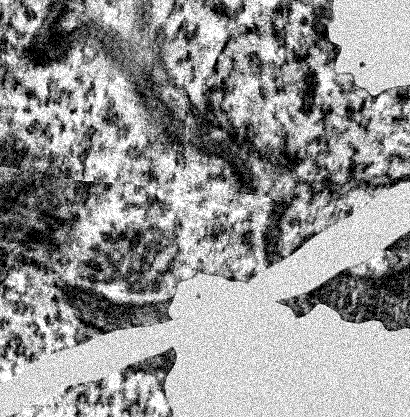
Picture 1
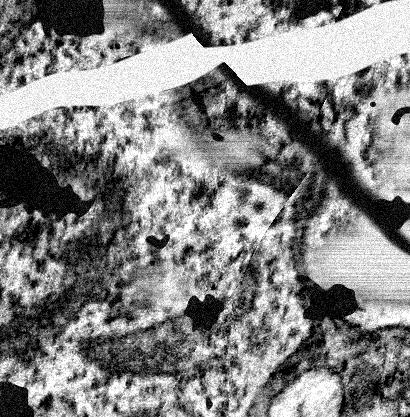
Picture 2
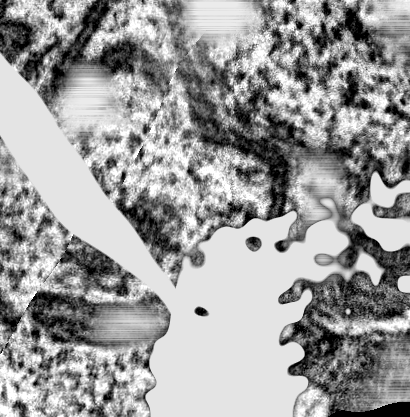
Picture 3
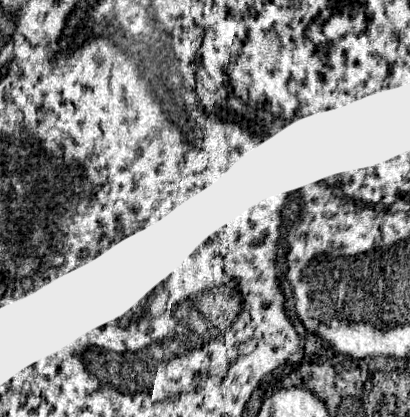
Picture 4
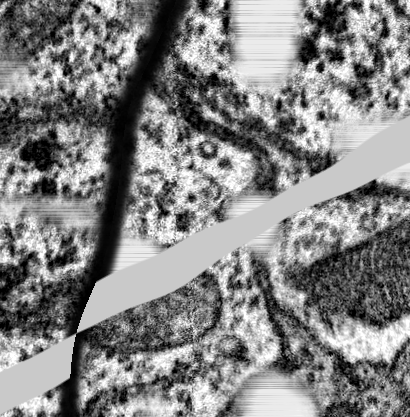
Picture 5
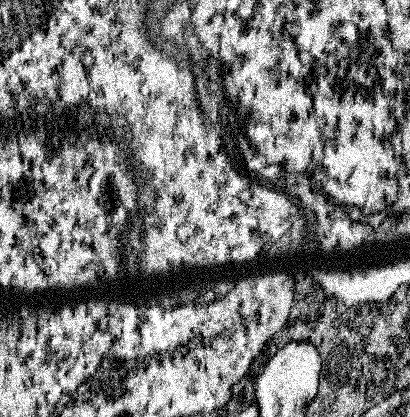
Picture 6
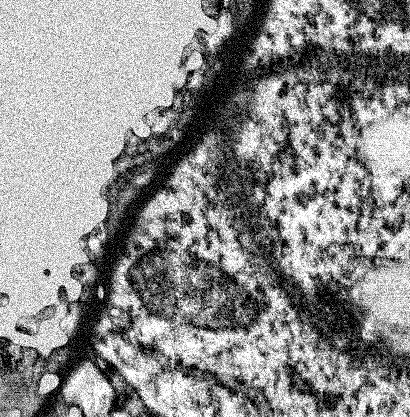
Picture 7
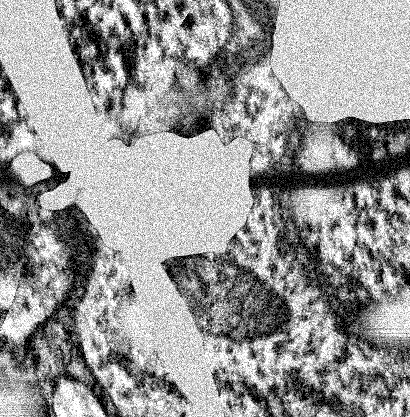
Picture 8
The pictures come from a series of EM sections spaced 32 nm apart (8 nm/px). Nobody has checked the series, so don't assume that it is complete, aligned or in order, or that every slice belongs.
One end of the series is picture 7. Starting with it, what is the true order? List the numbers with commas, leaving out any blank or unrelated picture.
7, 8, 6, 5, 2, 4, 1, 3

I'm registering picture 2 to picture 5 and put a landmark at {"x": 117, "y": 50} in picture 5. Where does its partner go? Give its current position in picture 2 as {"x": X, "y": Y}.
{"x": 92, "y": 41}

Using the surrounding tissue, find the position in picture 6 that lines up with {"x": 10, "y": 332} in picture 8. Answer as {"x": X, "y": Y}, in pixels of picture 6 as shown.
{"x": 364, "y": 290}

